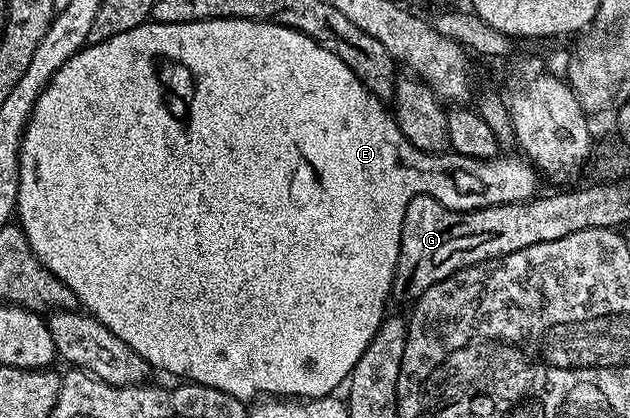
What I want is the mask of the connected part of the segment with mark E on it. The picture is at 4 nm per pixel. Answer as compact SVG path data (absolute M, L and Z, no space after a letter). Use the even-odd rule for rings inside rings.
M212 18L202 22L188 22L187 24L163 24L162 22L148 21L142 26L131 28L127 32L119 32L102 42L86 44L82 50L47 84L47 88L39 96L35 104L33 114L29 117L29 123L25 134L21 138L21 163L19 164L19 192L17 193L16 221L23 228L35 256L54 274L75 292L78 303L92 317L99 319L119 340L123 340L139 356L149 361L150 367L166 370L169 374L178 374L178 379L187 382L207 384L211 388L219 388L231 396L242 400L256 399L258 396L288 396L293 400L312 400L315 398L330 397L337 389L346 385L347 379L352 374L355 364L359 364L359 356L367 352L367 344L375 336L377 329L387 317L385 305L391 302L393 292L393 273L395 264L399 260L399 244L403 232L403 216L407 212L407 206L417 194L429 194L435 200L447 208L453 210L477 210L493 205L511 204L512 202L528 202L538 193L536 169L524 157L521 156L498 156L496 158L472 158L446 152L443 154L428 154L405 141L403 132L399 128L396 117L391 113L390 107L382 99L376 98L369 93L369 89L361 83L359 76L335 56L326 46L320 42L311 40L298 30L292 30L286 26L280 26L274 22L256 22L246 18Z

